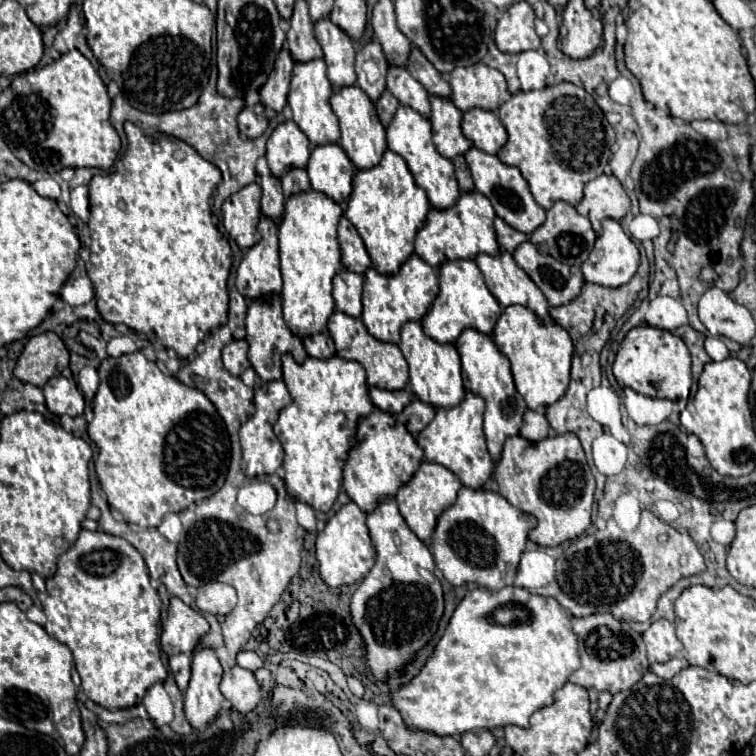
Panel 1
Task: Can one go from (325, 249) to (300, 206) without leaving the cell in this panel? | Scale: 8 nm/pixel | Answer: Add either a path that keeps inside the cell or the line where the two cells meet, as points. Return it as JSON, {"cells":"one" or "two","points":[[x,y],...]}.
{"cells":"one","points":[[304,226]]}

